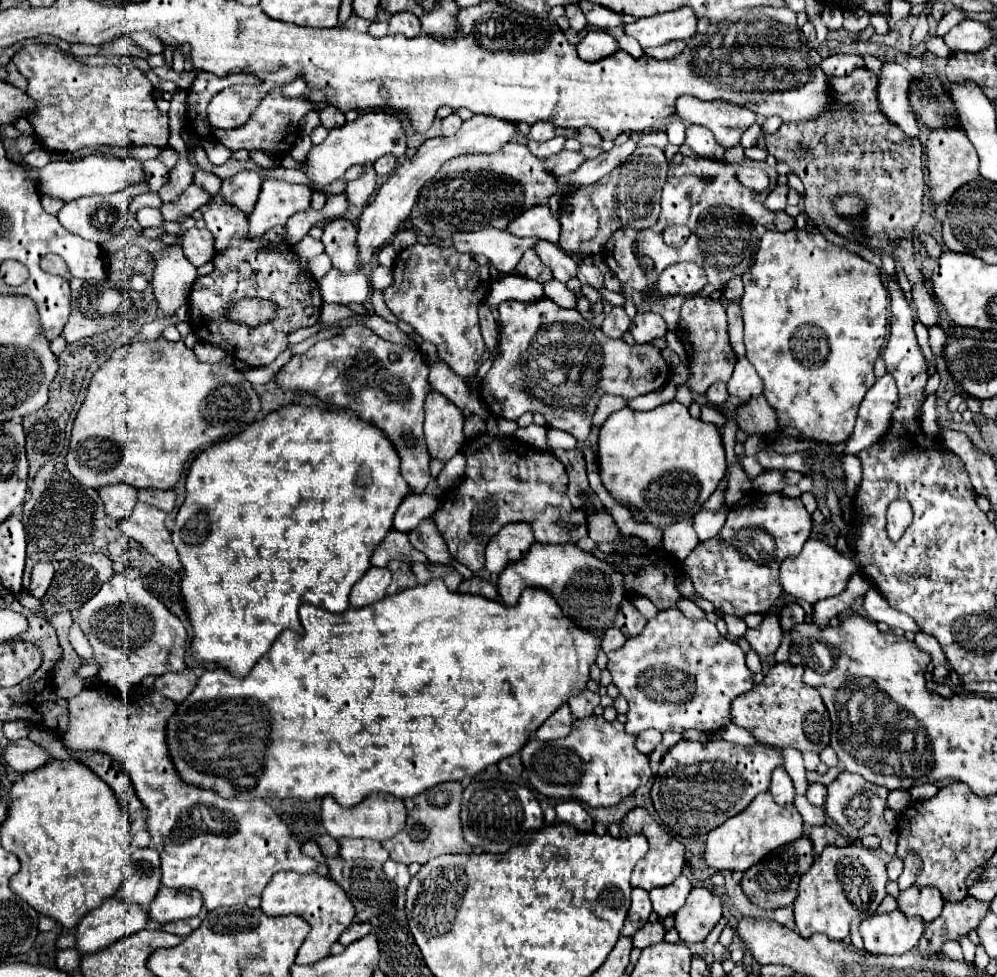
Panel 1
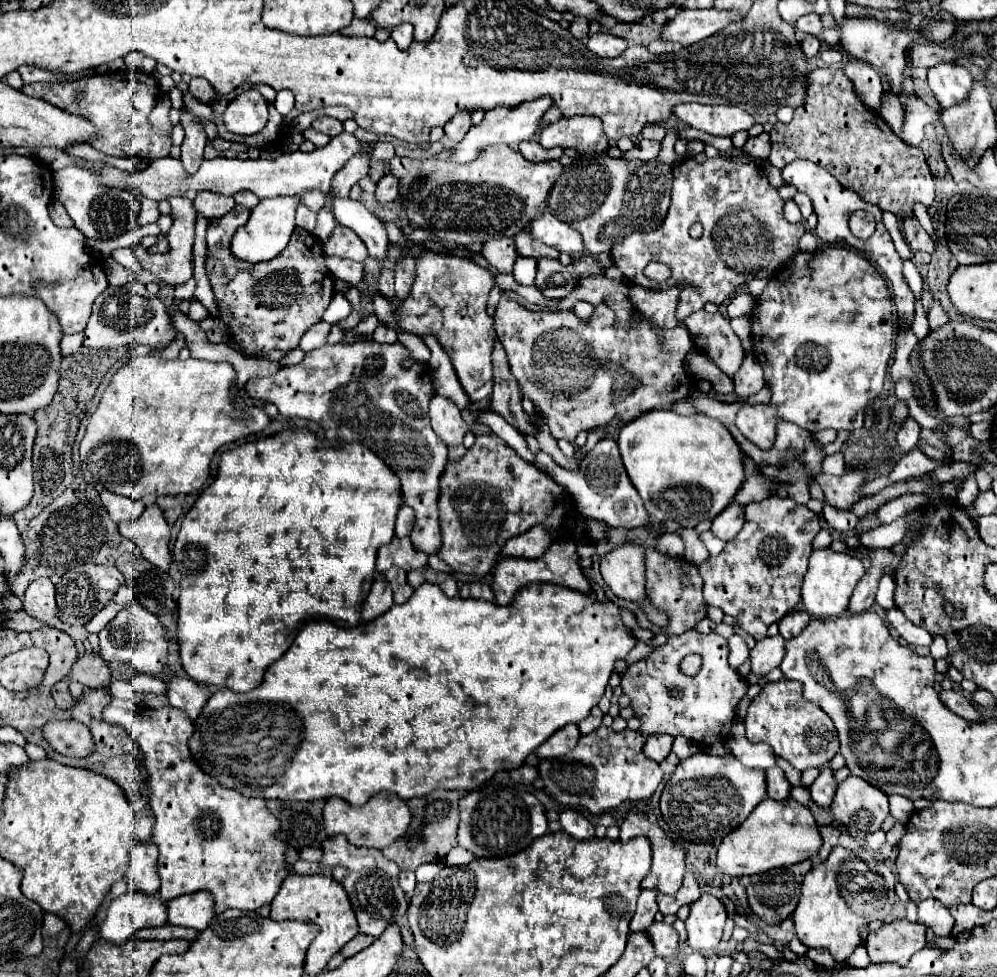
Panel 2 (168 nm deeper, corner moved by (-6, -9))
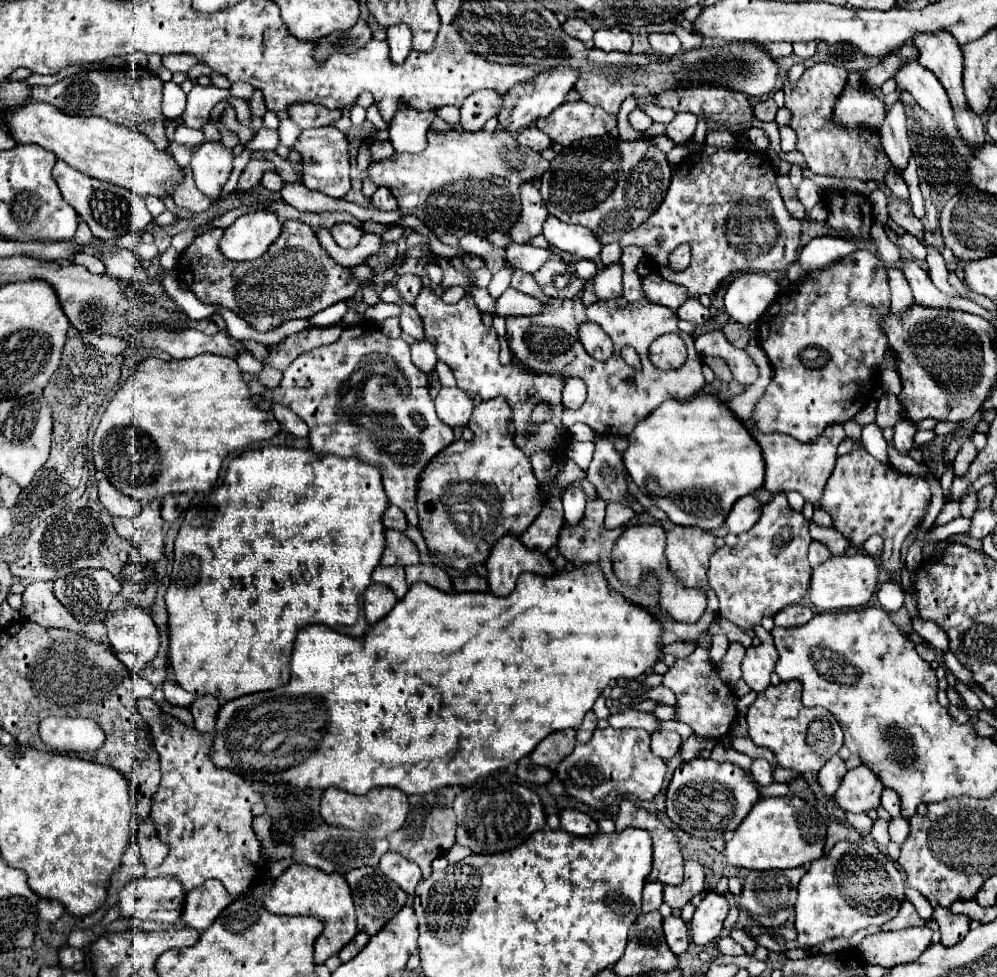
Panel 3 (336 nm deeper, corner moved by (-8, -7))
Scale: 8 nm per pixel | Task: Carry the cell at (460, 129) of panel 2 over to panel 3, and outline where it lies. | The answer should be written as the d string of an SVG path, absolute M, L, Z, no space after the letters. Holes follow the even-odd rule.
M489 89L475 91L463 101L461 107L461 129L463 131L479 131L489 117L495 117L499 111L501 95L491 93Z

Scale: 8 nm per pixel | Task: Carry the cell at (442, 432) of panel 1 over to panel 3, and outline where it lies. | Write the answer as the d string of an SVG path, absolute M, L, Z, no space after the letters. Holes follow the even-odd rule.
M441 387L439 395L435 397L435 411L437 417L449 427L465 427L469 423L473 403L465 391L457 387Z

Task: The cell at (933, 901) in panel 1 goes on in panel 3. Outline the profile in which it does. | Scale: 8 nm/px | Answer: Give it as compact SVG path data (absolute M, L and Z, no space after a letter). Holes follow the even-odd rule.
M935 907L933 909L933 917L939 923L939 933L941 933L941 943L945 947L955 945L959 939L963 939L969 931L969 917L963 915L955 915L951 909L943 909L943 907Z

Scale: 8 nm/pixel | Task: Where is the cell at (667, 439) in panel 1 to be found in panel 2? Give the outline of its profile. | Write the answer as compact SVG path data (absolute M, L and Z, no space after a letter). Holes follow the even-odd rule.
M671 409L647 411L621 427L617 443L631 483L657 521L671 519L683 527L711 521L733 501L745 481L739 443L725 425L701 413L685 417Z

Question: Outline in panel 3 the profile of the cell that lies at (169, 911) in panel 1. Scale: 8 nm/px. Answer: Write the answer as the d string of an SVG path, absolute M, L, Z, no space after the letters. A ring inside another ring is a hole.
M205 881L199 889L191 889L185 895L181 923L201 933L227 905L231 905L231 897L227 897L223 885L219 885L219 881Z

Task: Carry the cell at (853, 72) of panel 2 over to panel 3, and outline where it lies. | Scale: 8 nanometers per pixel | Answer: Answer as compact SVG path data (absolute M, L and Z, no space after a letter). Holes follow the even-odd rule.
M855 69L849 71L847 87L835 103L835 117L843 125L867 125L879 129L885 117L885 103L865 87L863 75Z

